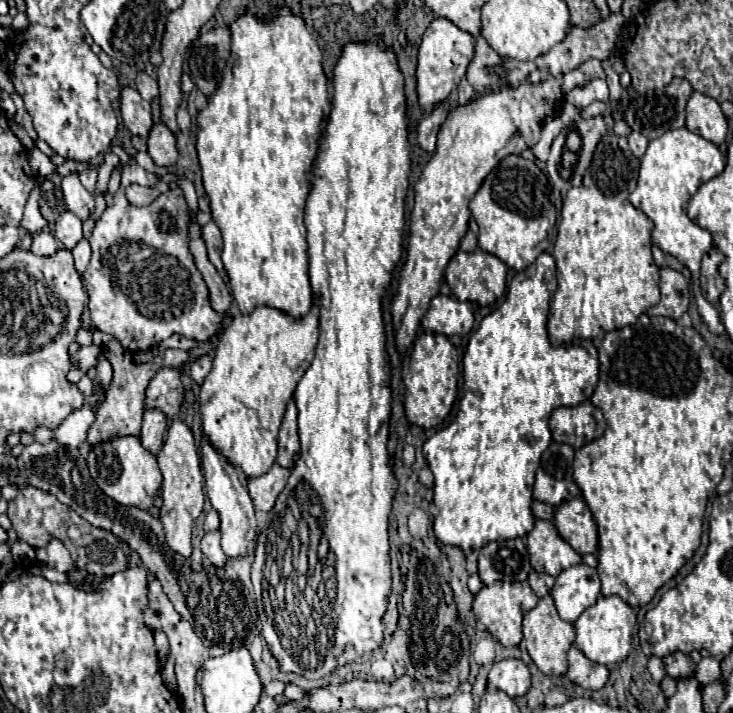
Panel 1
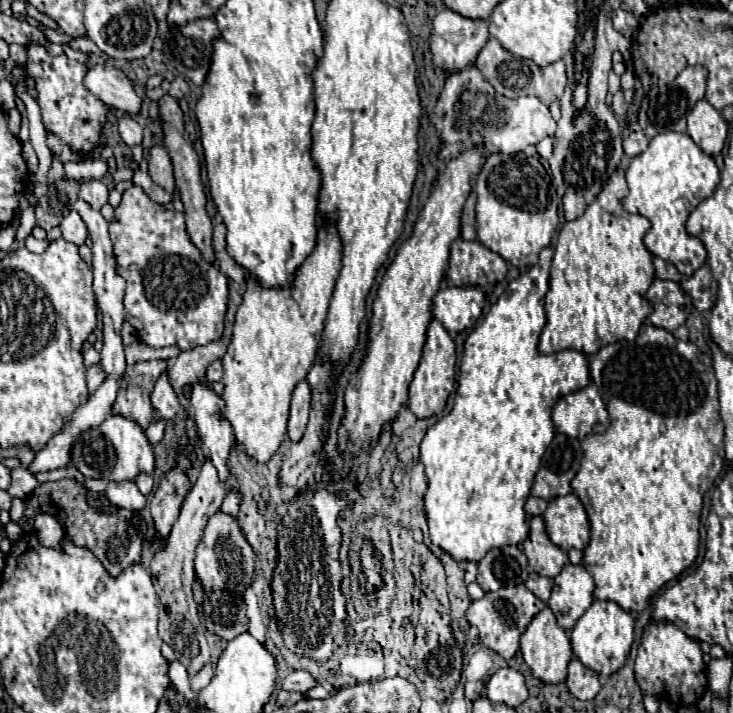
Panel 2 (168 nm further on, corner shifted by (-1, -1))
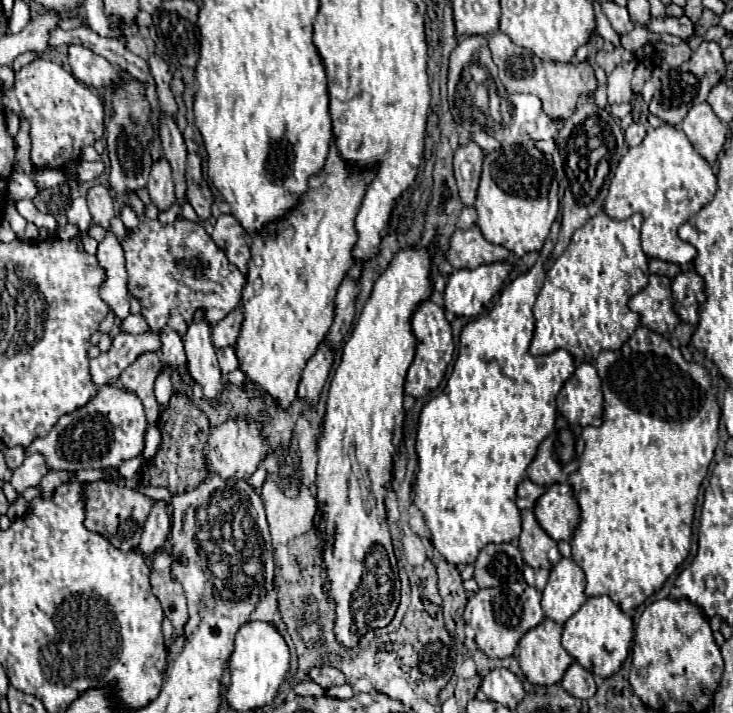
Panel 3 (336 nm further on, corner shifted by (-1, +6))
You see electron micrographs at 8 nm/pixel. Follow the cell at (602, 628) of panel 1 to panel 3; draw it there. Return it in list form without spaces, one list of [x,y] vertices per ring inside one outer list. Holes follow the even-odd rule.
[[[593,596],[563,624],[561,644],[563,648],[591,674],[601,678],[611,678],[619,672],[621,664],[629,656],[633,640],[633,622],[627,618],[619,606],[613,604],[609,596]]]

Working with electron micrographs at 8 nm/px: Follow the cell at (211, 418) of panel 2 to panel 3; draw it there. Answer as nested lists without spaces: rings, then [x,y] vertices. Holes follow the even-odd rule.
[[[199,308],[193,312],[193,322],[189,324],[185,336],[185,352],[189,374],[195,382],[203,386],[205,396],[217,404],[221,394],[221,372],[215,356],[215,346],[211,340],[211,326],[205,318],[205,312]]]

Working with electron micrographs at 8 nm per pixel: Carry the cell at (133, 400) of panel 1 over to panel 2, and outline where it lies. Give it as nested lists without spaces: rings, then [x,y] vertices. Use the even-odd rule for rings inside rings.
[[[145,361],[129,365],[123,375],[117,401],[113,403],[113,413],[135,421],[141,429],[147,429],[153,421],[149,393],[153,391],[153,385],[165,369],[167,361]]]

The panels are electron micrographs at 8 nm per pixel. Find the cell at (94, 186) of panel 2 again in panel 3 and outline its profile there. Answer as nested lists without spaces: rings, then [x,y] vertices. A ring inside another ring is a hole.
[[[97,184],[89,190],[87,194],[87,202],[89,202],[89,210],[93,214],[93,222],[109,228],[111,226],[111,218],[115,216],[115,208],[113,208],[113,198],[109,194],[109,188]]]

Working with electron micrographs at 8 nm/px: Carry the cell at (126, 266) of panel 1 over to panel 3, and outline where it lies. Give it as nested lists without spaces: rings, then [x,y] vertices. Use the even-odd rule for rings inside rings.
[[[141,216],[139,220],[139,232],[129,232],[129,238],[123,240],[121,246],[127,260],[129,292],[139,298],[141,314],[153,332],[161,330],[165,322],[173,322],[173,328],[183,336],[189,328],[193,306],[205,306],[209,322],[217,324],[241,304],[241,292],[247,278],[225,258],[225,254],[221,254],[201,224],[187,218],[177,218],[169,226],[147,216]]]

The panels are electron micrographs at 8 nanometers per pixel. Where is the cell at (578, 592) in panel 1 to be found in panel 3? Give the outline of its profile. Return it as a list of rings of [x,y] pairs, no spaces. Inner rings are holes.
[[[561,558],[551,568],[547,586],[541,592],[541,606],[545,616],[557,624],[565,624],[565,620],[573,616],[585,600],[587,596],[583,570],[573,560]]]

